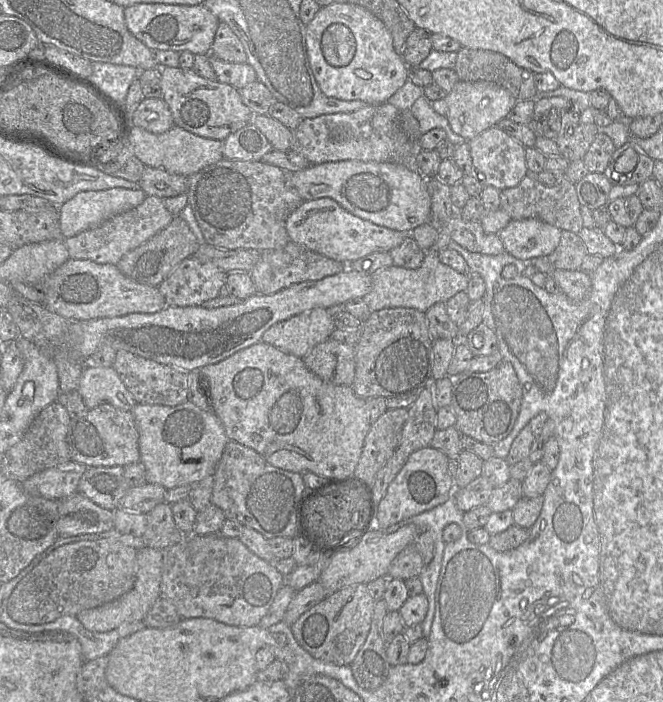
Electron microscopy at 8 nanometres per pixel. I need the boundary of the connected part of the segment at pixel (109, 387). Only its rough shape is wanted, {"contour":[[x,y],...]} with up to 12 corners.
{"contour":[[85,365],[77,391],[89,410],[137,404],[112,366]]}

